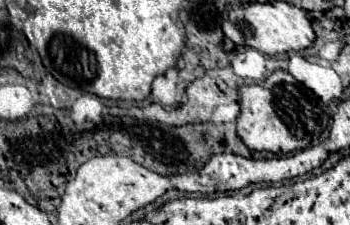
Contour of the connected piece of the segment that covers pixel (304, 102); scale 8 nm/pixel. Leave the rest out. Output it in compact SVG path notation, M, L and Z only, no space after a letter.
M275 71L261 83L239 87L237 103L241 107L237 117L237 135L251 151L281 155L311 147L329 123L327 107L321 99L287 71Z

